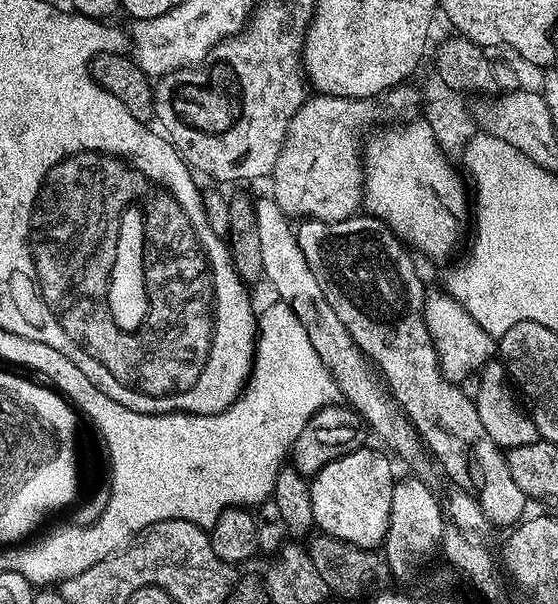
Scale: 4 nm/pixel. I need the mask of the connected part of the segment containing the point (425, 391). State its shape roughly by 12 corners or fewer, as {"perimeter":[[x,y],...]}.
{"perimeter":[[372,215],[302,220],[323,299],[486,522],[526,495],[445,378],[414,254]]}

